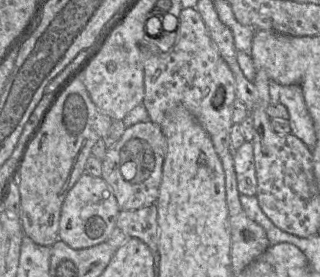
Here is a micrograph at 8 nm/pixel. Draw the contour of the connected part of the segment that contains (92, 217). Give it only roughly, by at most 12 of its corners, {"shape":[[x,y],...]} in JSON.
{"shape":[[102,177],[67,193],[58,238],[73,249],[104,242],[120,208]]}

